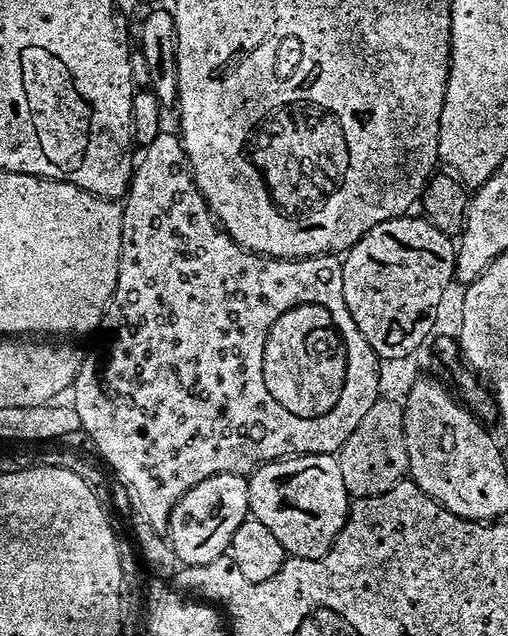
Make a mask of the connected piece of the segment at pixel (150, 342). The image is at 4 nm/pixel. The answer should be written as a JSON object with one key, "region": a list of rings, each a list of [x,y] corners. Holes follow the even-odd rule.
{"region":[[[162,130],[143,149],[144,157],[130,172],[128,191],[122,200],[122,246],[118,254],[118,278],[112,286],[112,297],[98,329],[100,337],[92,349],[83,353],[80,368],[70,385],[70,403],[78,414],[83,435],[92,439],[100,451],[99,459],[110,469],[111,475],[120,479],[128,504],[136,511],[136,520],[161,534],[167,533],[170,510],[198,482],[219,472],[229,472],[247,477],[263,464],[282,460],[285,456],[309,456],[330,452],[339,453],[346,438],[358,430],[362,418],[370,414],[370,406],[381,399],[378,386],[379,363],[374,349],[362,338],[342,294],[341,261],[335,255],[306,256],[303,260],[277,260],[275,256],[261,256],[235,244],[228,233],[209,215],[208,204],[192,181],[186,167],[184,146],[179,135]],[[266,376],[296,380],[296,408],[283,404],[268,386]]]}

